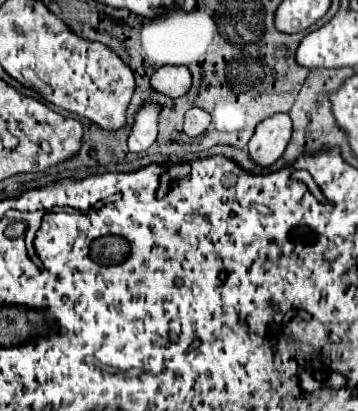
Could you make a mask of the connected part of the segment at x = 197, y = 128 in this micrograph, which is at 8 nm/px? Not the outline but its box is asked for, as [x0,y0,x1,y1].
[183,107,211,137]

